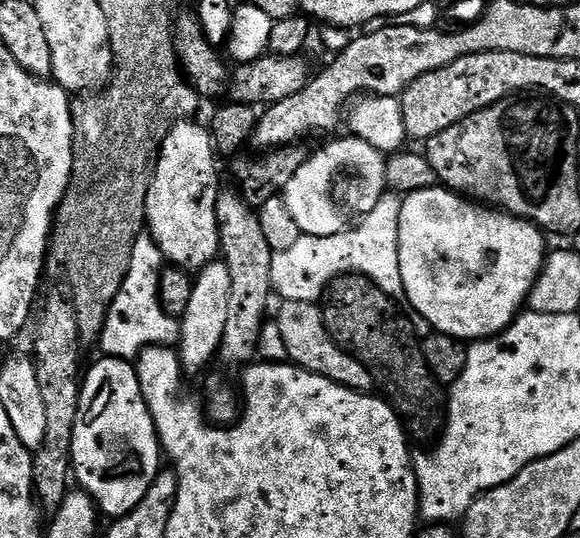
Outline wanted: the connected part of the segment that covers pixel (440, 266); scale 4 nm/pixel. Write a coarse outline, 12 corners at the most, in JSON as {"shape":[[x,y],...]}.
{"shape":[[447,187],[403,198],[407,304],[475,343],[546,256],[523,217]]}

